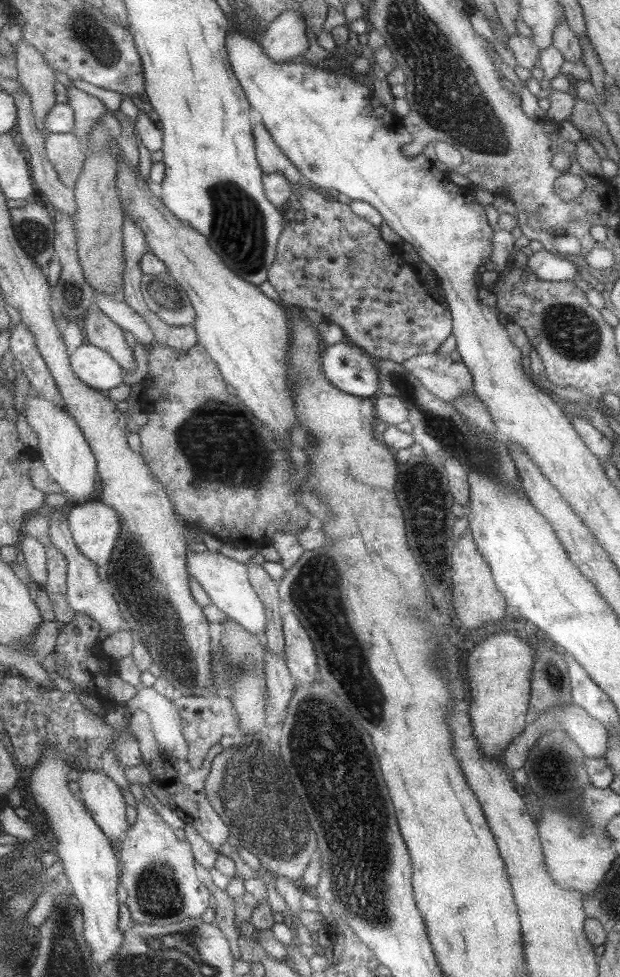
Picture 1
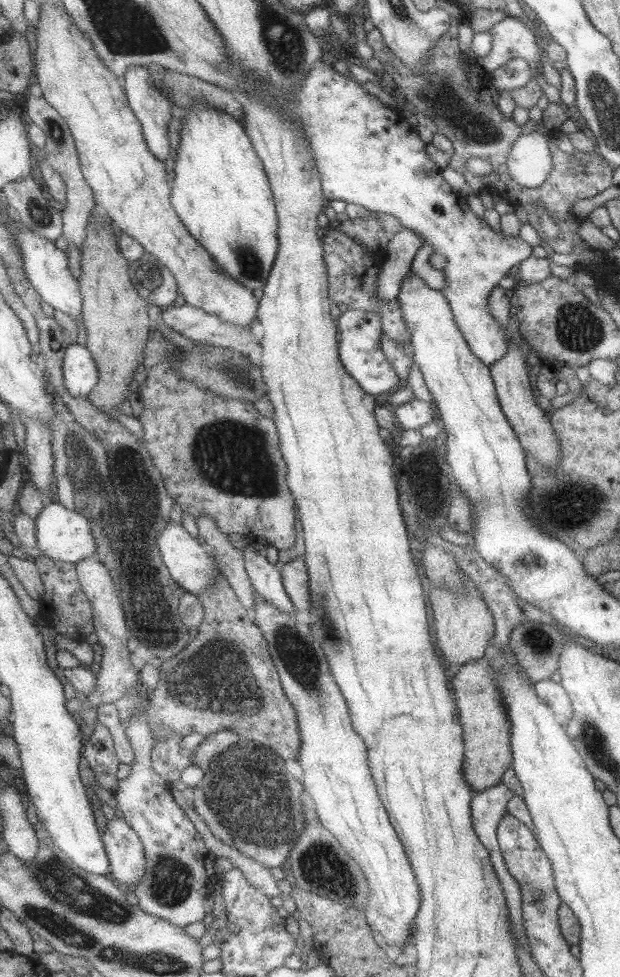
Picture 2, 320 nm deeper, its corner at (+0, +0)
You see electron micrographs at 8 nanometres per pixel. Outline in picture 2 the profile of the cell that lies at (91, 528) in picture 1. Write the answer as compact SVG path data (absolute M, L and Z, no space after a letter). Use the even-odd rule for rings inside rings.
M58 500L46 505L36 518L38 548L53 560L75 563L98 556L98 543L95 540L90 520L82 513L75 512Z

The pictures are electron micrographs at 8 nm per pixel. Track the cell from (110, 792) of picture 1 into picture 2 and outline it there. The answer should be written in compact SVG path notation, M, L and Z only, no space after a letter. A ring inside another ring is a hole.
M117 813L110 821L106 821L103 840L110 861L111 878L122 887L124 892L133 891L133 888L143 878L146 871L145 848L142 846L141 838L131 829L130 824L123 821L123 818Z

